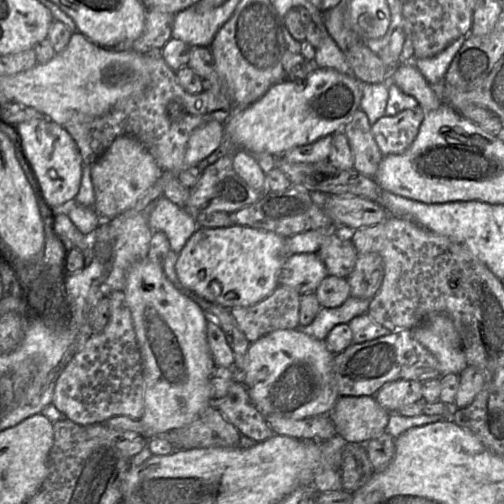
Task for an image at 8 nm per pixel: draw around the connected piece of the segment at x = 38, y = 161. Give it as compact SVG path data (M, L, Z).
M49 118L15 124L21 137L25 161L32 170L45 202L59 208L76 197L81 183L83 159L69 132Z

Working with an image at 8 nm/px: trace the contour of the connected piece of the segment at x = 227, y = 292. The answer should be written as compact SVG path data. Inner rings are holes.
M238 224L200 227L179 253L175 272L181 286L197 297L228 309L248 307L273 293L281 268L290 255L286 238L274 232Z

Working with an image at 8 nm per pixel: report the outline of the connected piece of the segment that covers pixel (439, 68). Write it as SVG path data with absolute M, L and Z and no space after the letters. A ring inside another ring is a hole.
M461 35L443 51L433 57L414 58L413 64L421 72L431 87L444 78L451 61L465 41L466 35Z

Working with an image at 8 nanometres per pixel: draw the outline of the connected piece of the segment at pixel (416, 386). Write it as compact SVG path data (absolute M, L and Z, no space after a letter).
M397 380L386 383L374 395L375 400L388 412L397 413L405 406L422 400L423 383Z

